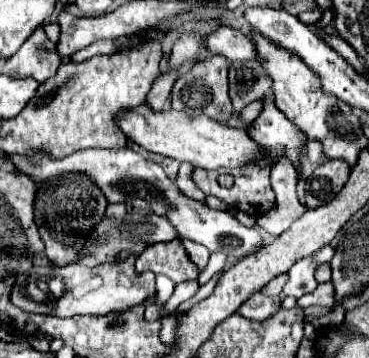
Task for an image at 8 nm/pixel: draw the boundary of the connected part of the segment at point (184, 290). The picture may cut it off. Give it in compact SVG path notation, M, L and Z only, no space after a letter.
M185 281L185 283L177 285L177 287L175 287L175 293L173 293L171 299L167 301L167 305L163 305L161 315L163 315L163 317L165 317L165 315L171 315L183 301L191 299L191 297L197 293L197 289L199 289L199 283L197 283L197 281Z

